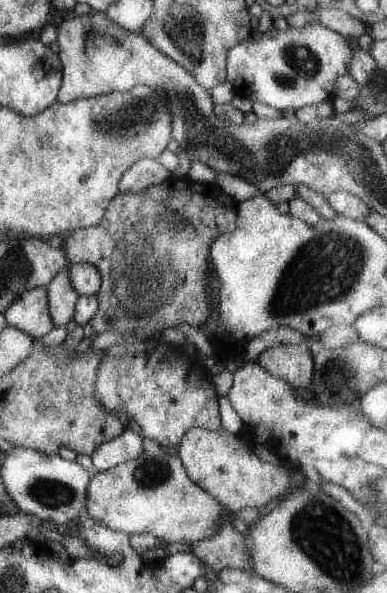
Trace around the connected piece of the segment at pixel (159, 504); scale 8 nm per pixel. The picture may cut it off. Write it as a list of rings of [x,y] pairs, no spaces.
[[[144,438],[143,449],[133,459],[118,463],[108,470],[97,472],[86,492],[85,515],[115,531],[133,534],[153,534],[164,545],[188,543],[213,538],[225,522],[233,520],[231,511],[202,487],[193,483],[186,474],[178,456],[171,455],[161,444]]]

